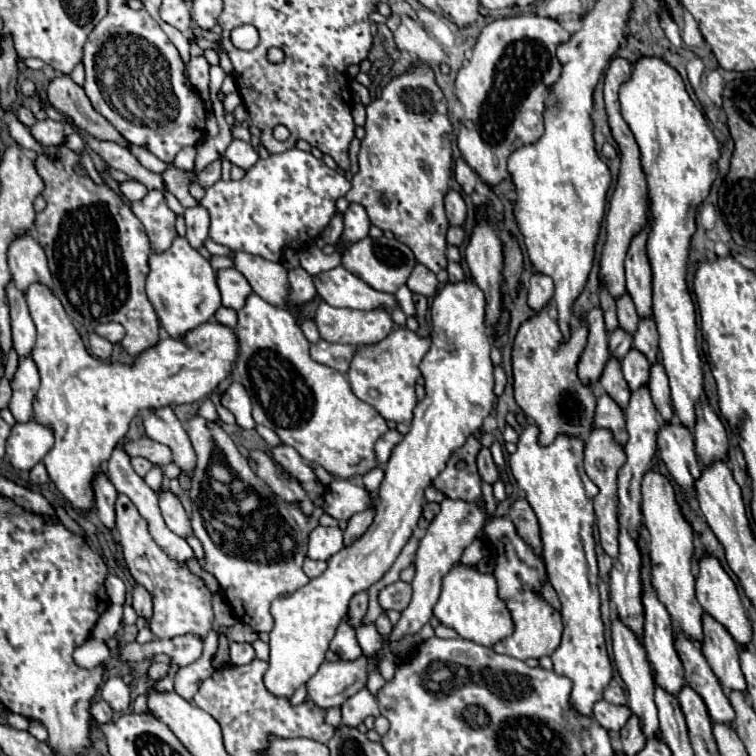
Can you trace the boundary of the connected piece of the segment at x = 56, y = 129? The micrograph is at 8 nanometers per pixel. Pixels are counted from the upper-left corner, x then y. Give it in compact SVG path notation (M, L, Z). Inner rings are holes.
M51 119L37 121L35 125L31 125L31 135L43 147L57 147L57 145L63 145L63 141L65 141L63 123L57 123L57 121L51 121Z

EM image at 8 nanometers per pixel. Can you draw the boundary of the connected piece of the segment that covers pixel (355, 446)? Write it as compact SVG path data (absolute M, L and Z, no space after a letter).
M257 293L249 295L237 315L239 357L235 375L251 395L255 423L273 429L305 461L321 465L343 479L365 475L377 467L375 441L389 431L385 419L355 397L347 375L311 359L309 341L293 315L263 301Z

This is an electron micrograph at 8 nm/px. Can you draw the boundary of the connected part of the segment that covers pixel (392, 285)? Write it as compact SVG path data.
M365 237L365 239L357 241L355 245L351 245L343 255L343 267L347 271L351 271L353 275L357 275L365 283L369 283L373 289L385 291L385 293L395 293L401 285L405 285L405 281L411 275L415 265L417 265L417 261L415 261L415 255L411 253L411 249L407 249L407 245L403 245L401 241L389 241L387 237L381 237L375 241L371 237Z

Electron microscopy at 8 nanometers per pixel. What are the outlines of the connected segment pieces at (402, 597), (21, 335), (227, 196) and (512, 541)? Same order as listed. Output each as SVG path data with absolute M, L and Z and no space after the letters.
M403 581L383 587L377 597L377 603L383 611L389 611L389 609L403 611L409 605L409 601L411 601L411 585L403 583Z
M11 283L7 287L7 299L11 307L11 327L13 327L13 347L17 355L29 357L35 347L35 325L27 309L27 301L23 293Z
M297 147L259 159L241 181L217 181L199 201L211 215L209 237L235 251L279 261L285 247L303 249L335 215L335 201L351 189L345 175Z
M495 517L485 525L485 537L487 545L491 547L493 553L489 553L497 561L497 569L493 575L497 577L499 583L499 595L501 599L509 605L515 621L515 631L513 635L505 637L503 641L495 643L492 650L495 653L511 655L515 659L539 659L543 655L551 655L553 649L557 649L561 641L561 613L555 611L541 595L535 595L533 589L541 589L545 581L545 563L541 557L537 557L531 547L517 535L515 525L507 517Z

